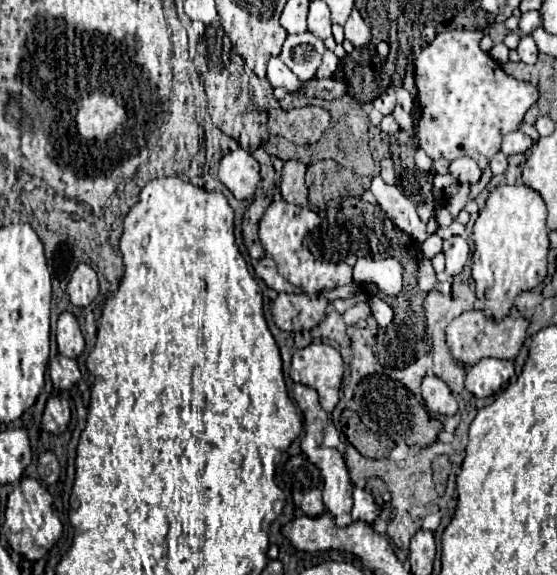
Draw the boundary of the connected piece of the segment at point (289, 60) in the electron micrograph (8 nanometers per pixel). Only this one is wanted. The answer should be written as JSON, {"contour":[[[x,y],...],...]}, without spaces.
{"contour":[[[290,34],[282,46],[282,62],[298,76],[298,80],[310,80],[316,76],[324,54],[324,42],[314,34]]]}

